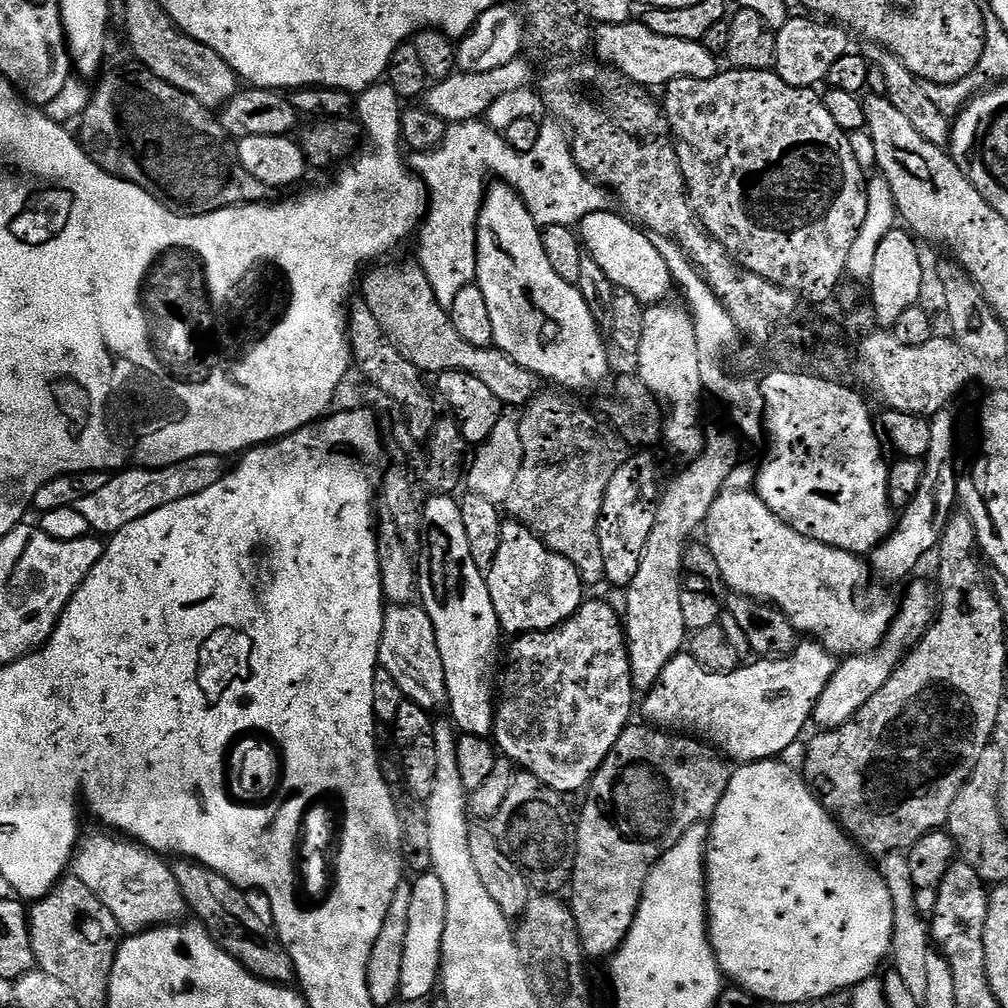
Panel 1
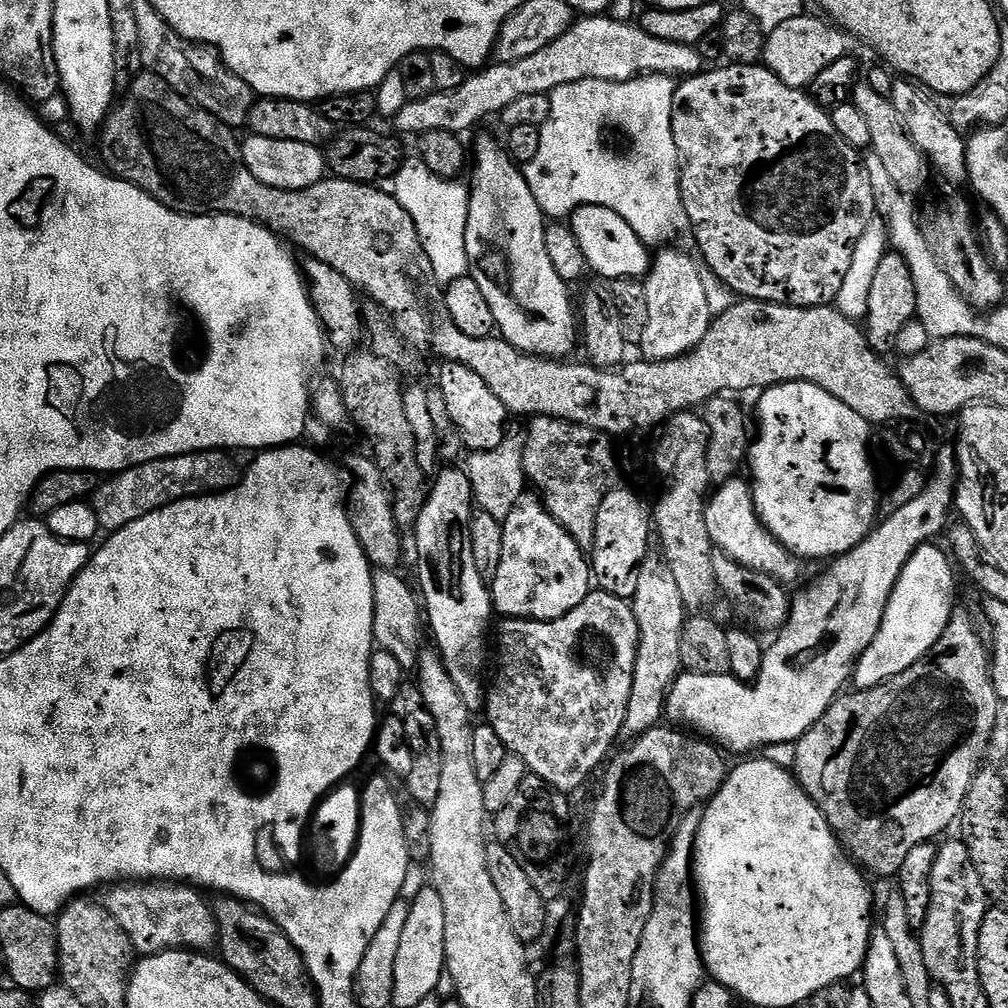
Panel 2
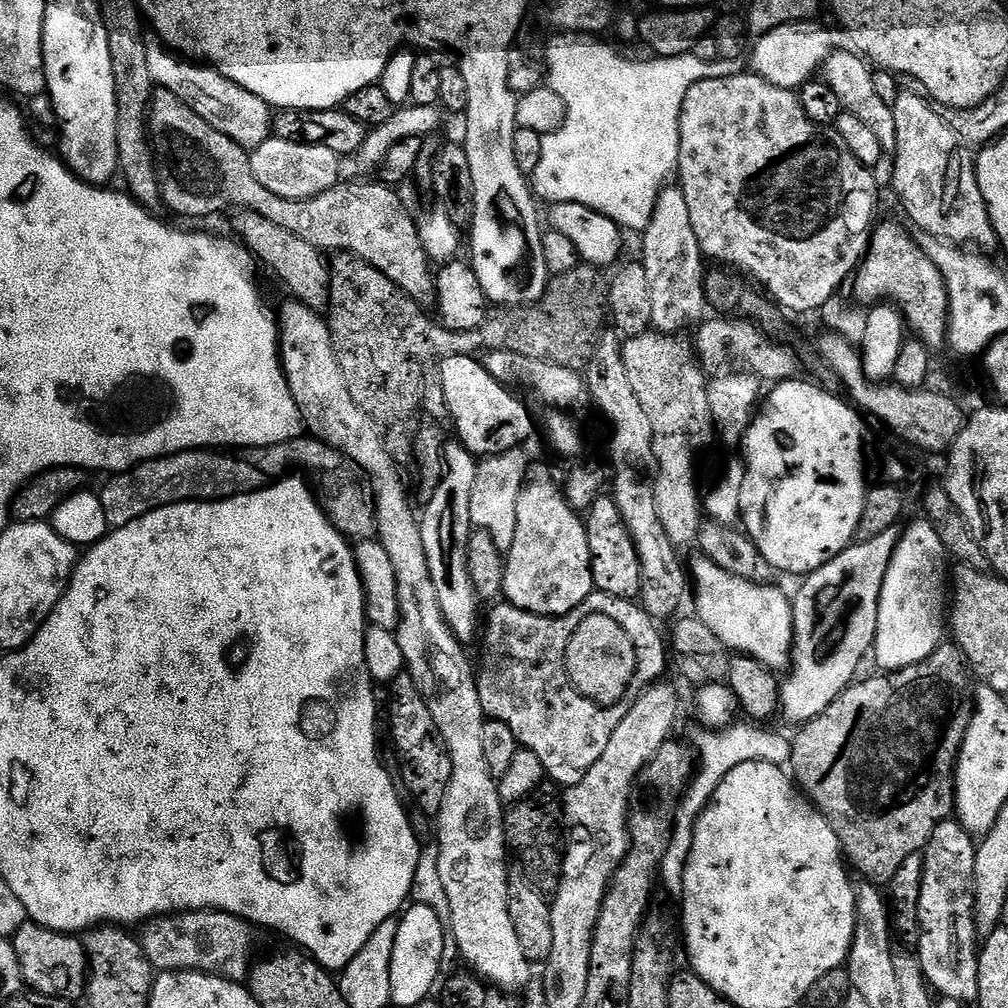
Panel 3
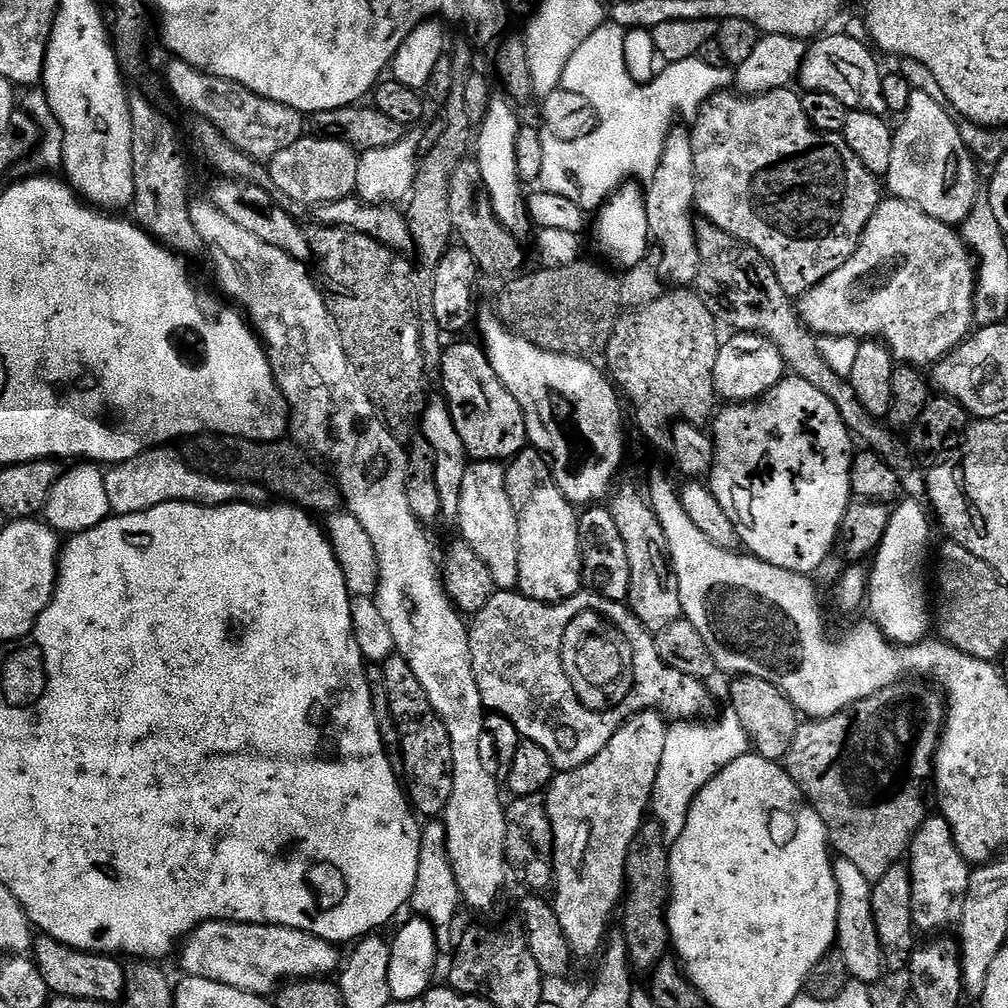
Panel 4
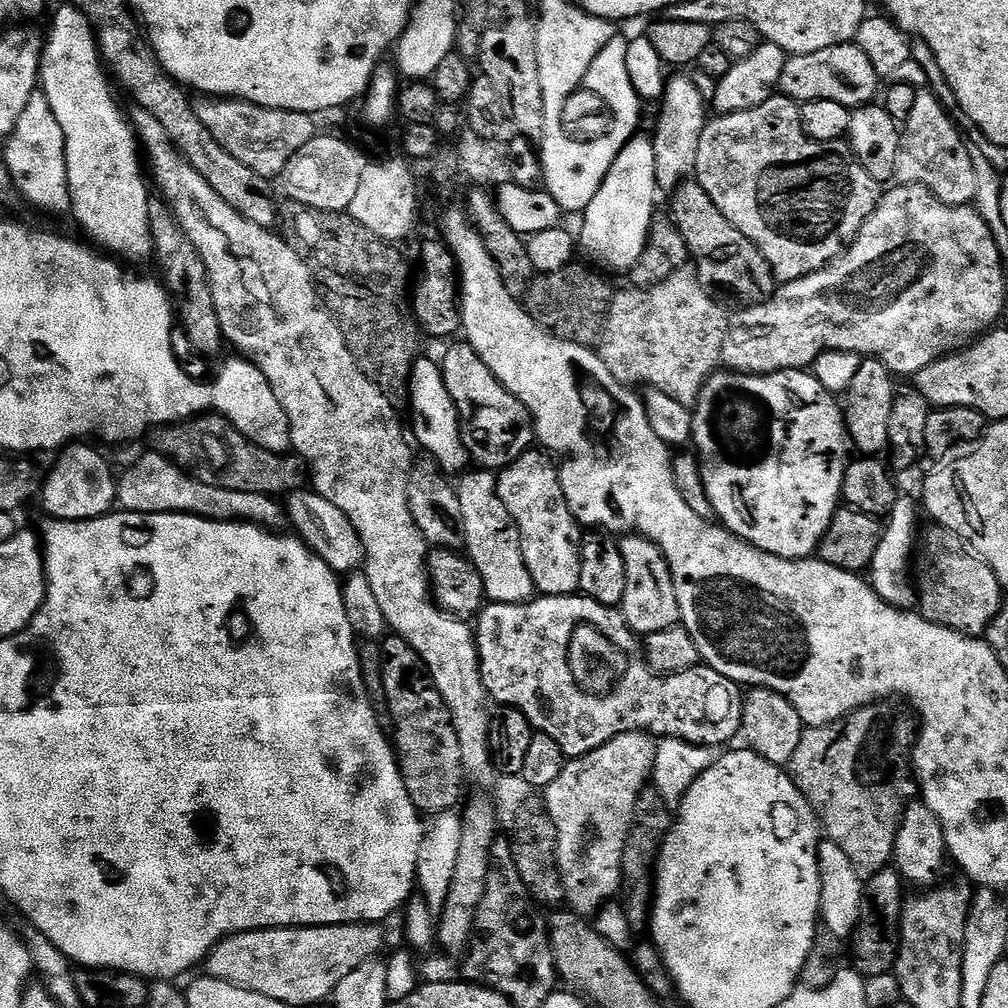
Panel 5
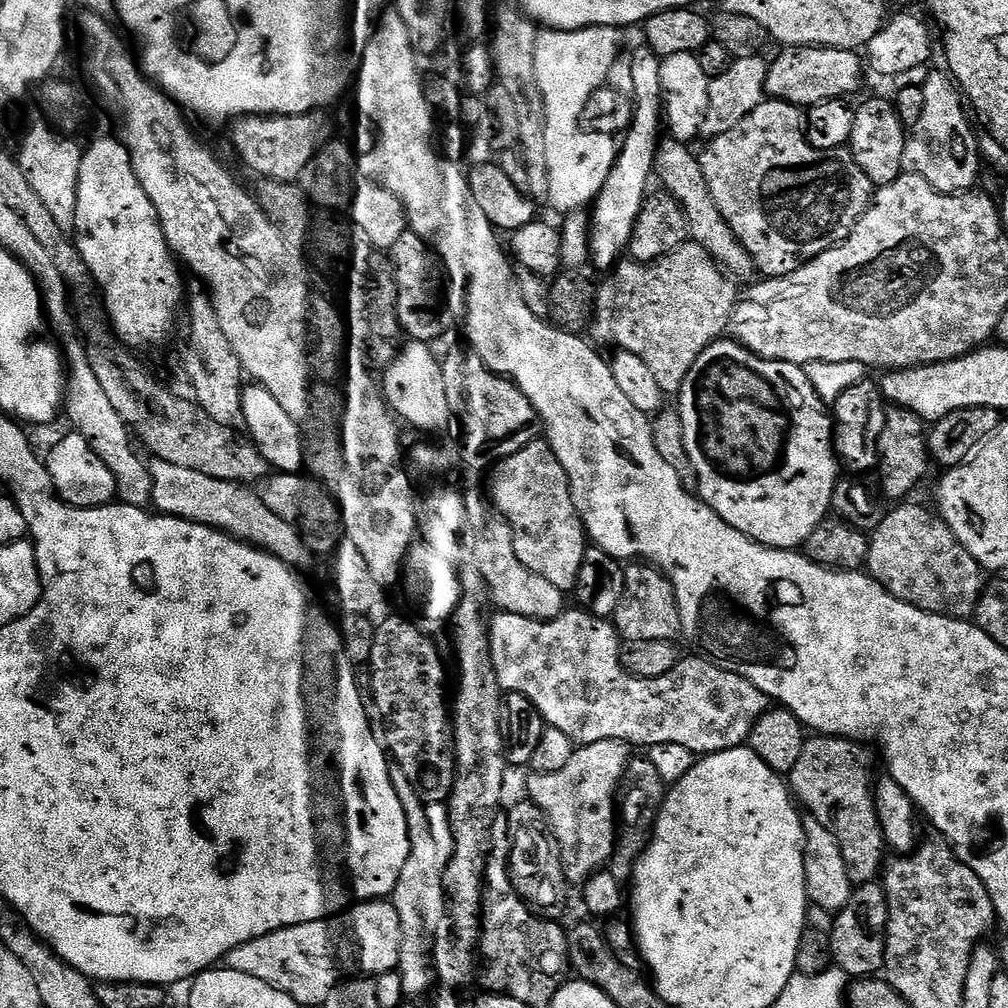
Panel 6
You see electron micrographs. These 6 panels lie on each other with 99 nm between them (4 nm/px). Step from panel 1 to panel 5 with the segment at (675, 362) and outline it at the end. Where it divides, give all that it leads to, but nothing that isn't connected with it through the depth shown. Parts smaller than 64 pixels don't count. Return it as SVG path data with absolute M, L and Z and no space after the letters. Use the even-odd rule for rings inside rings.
M676 76L664 85L663 97L659 101L660 121L656 124L656 134L651 137L654 146L657 189L673 190L696 170L698 142L702 140L702 130L710 119L710 108L706 96L688 76Z

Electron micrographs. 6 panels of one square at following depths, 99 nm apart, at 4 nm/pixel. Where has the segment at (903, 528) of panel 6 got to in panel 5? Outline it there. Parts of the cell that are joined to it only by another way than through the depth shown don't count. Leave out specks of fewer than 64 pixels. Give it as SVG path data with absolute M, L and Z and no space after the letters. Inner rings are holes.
M932 526L925 536L923 533L922 539L919 541L918 555L914 560L914 592L918 597L918 604L920 600L919 615L924 619L941 624L955 632L961 632L963 636L975 638L985 635L987 628L999 614L1001 604L1006 599L1005 589L1000 587L994 570L990 570L986 561L969 551L963 540L959 540L948 529L939 526Z

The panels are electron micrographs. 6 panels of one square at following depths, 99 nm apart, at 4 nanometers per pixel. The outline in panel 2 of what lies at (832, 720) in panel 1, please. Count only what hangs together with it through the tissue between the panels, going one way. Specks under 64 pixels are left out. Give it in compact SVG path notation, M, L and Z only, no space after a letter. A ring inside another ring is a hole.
M935 543L923 544L906 562L894 590L890 594L890 602L884 611L882 626L870 642L870 646L856 664L851 683L857 689L873 688L884 684L890 678L902 674L902 670L910 670L914 662L921 660L925 654L942 638L952 613L957 607L956 576L957 569L943 547L936 548Z

